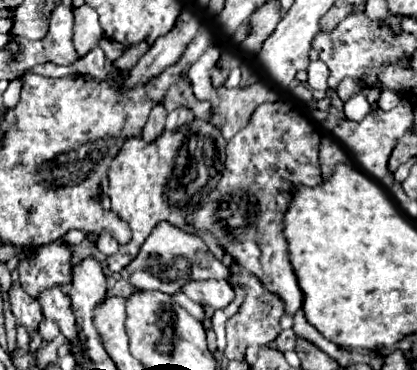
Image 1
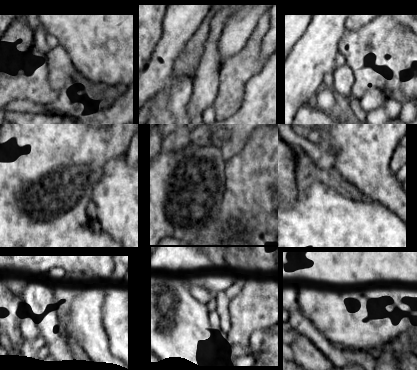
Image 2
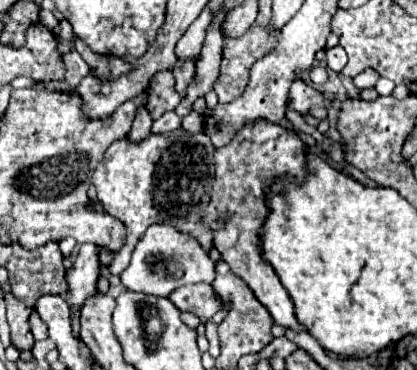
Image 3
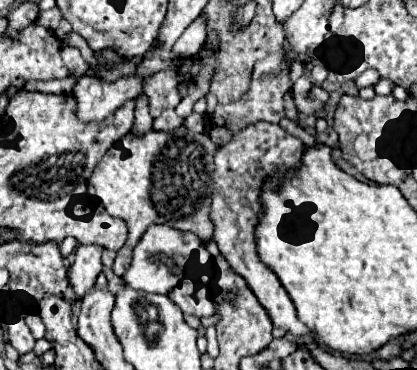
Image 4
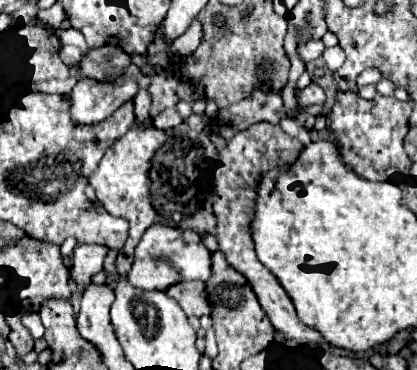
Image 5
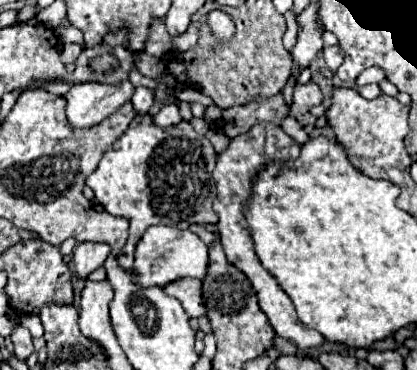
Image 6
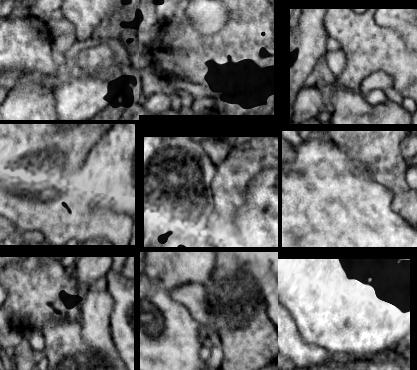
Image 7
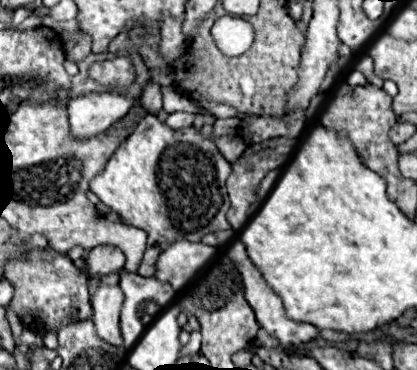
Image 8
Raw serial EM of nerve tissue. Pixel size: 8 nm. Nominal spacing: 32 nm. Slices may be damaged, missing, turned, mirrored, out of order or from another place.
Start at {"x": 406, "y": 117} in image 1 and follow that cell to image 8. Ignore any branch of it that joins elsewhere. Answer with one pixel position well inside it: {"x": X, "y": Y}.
{"x": 364, "y": 114}

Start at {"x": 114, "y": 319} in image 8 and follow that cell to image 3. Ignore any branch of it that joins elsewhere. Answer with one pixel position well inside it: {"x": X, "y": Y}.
{"x": 96, "y": 321}

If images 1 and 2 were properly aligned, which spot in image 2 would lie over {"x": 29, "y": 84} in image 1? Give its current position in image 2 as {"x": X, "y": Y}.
{"x": 7, "y": 119}

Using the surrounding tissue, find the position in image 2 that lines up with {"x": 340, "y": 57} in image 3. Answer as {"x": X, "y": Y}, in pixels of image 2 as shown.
{"x": 347, "y": 78}

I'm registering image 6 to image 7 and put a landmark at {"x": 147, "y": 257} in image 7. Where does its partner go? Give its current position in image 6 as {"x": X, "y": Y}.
{"x": 139, "y": 250}

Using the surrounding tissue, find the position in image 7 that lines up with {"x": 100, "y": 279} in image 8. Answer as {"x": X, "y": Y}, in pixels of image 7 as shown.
{"x": 89, "y": 283}

